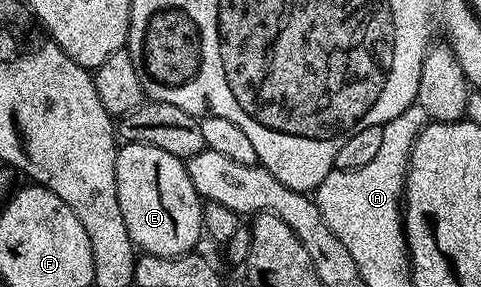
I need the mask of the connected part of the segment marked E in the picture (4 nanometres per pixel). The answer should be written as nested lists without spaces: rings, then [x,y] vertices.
[[[127,142],[119,145],[116,156],[116,192],[120,196],[120,213],[124,215],[124,228],[139,251],[155,254],[161,258],[175,258],[189,254],[195,249],[198,237],[203,237],[203,199],[198,197],[196,188],[186,171],[186,162],[164,152],[164,148],[152,148],[148,144]]]

